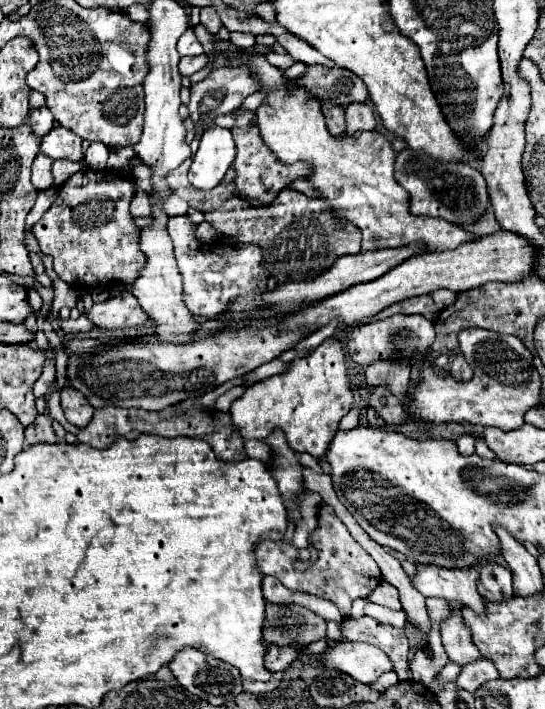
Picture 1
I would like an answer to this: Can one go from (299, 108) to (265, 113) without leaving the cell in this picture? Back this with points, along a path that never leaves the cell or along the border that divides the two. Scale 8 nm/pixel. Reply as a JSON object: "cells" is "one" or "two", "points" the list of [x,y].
{"cells":"one","points":[[270,124]]}

